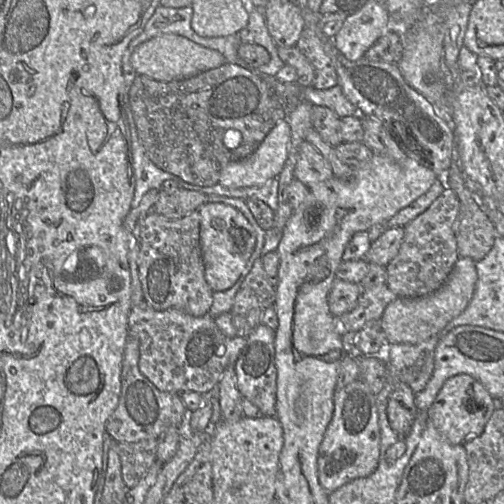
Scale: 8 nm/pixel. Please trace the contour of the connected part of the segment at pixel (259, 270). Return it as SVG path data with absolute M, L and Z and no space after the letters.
M257 258L252 269L236 293L229 312L238 336L248 336L258 325L267 308L274 305L277 279L269 279L262 258Z

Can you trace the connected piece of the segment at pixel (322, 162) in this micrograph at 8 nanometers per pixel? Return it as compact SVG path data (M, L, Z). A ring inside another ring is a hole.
M303 141L298 150L294 177L310 189L333 176L330 163L311 143Z

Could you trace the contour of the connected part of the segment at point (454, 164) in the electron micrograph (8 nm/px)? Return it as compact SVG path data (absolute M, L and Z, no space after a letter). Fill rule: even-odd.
M456 144L452 151L451 165L445 174L445 182L455 192L459 200L459 212L453 223L458 255L459 257L469 257L475 262L479 261L490 251L497 234L492 222L479 207L471 190L466 185L466 177L462 171Z

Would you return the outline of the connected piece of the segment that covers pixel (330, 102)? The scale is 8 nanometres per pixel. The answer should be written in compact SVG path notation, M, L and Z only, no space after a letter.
M339 85L324 90L304 87L302 89L302 98L303 101L309 102L312 105L331 109L340 119L360 115L357 108L346 98Z

